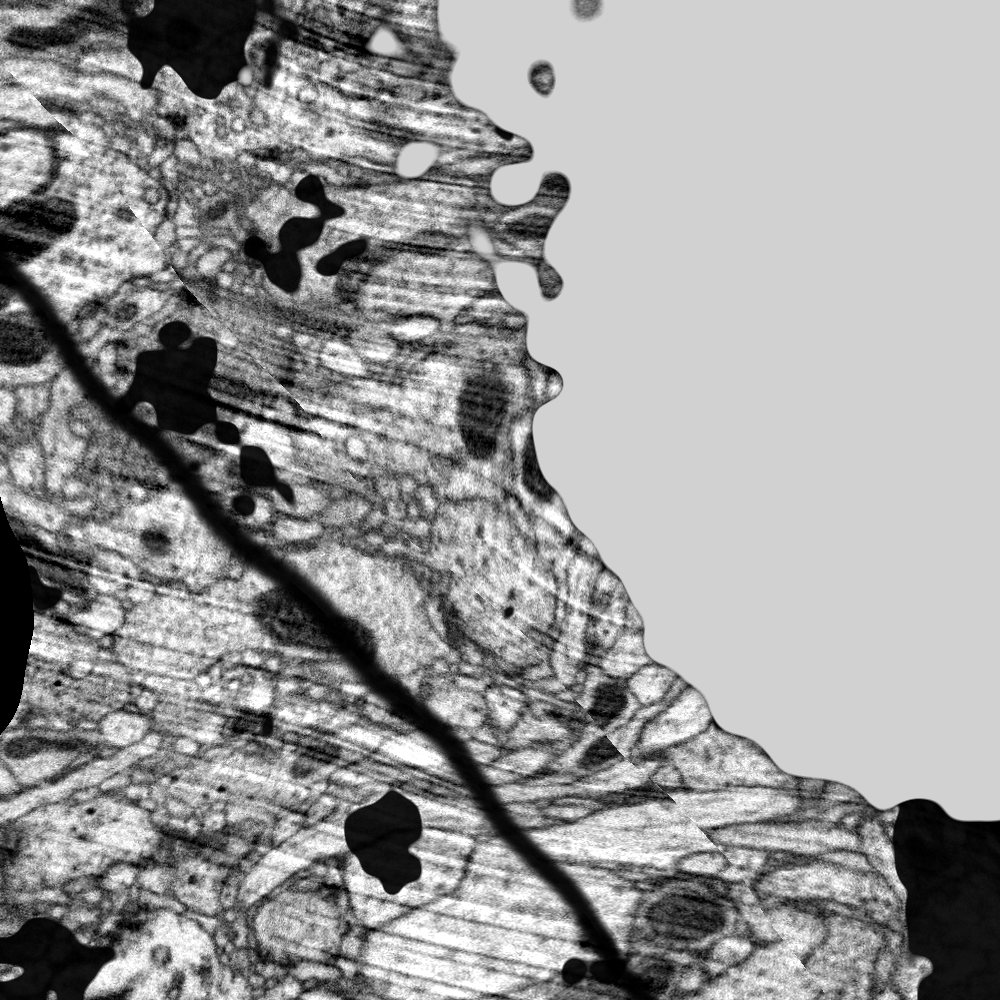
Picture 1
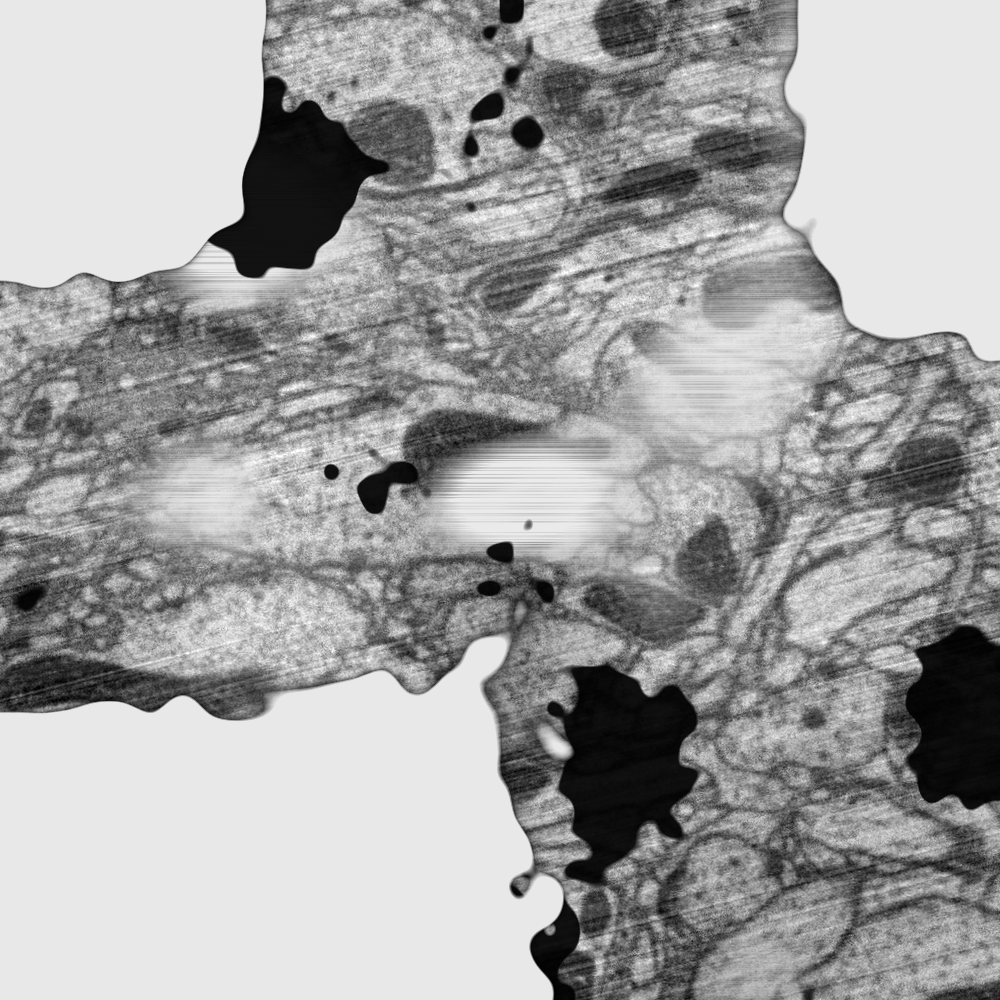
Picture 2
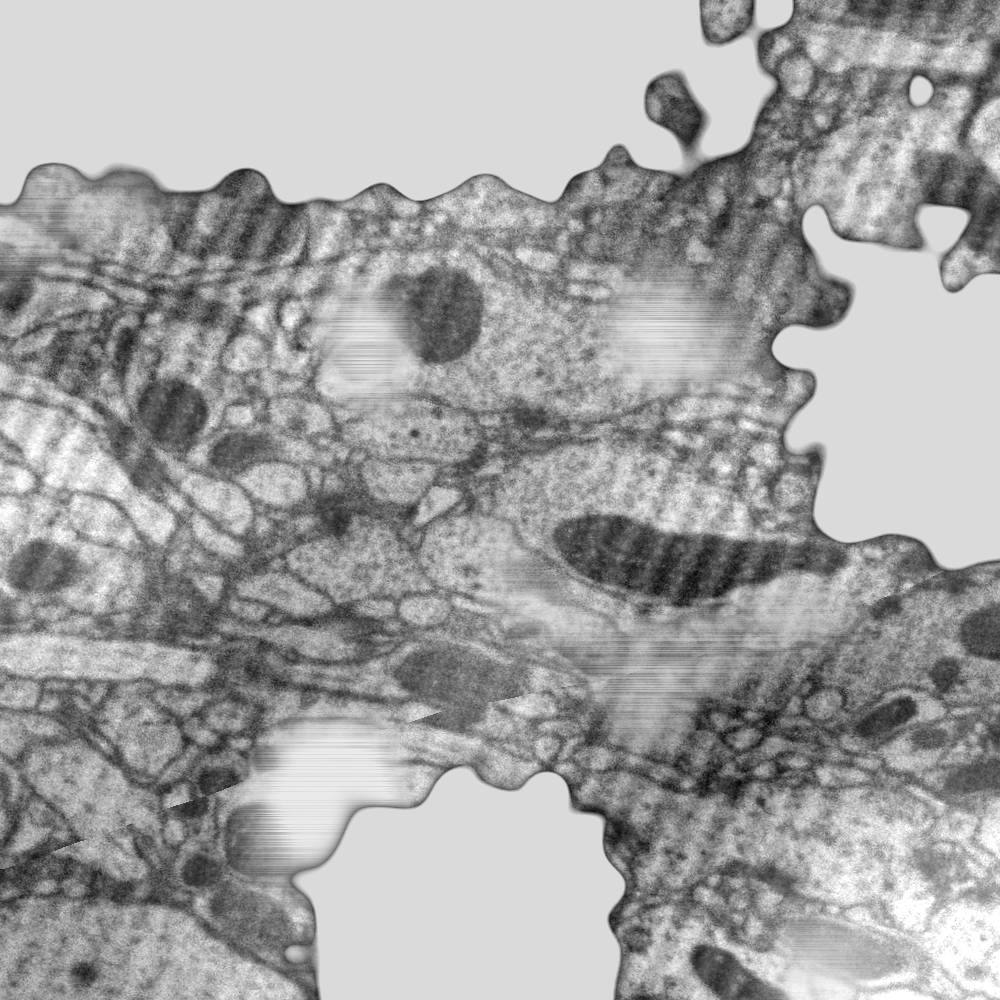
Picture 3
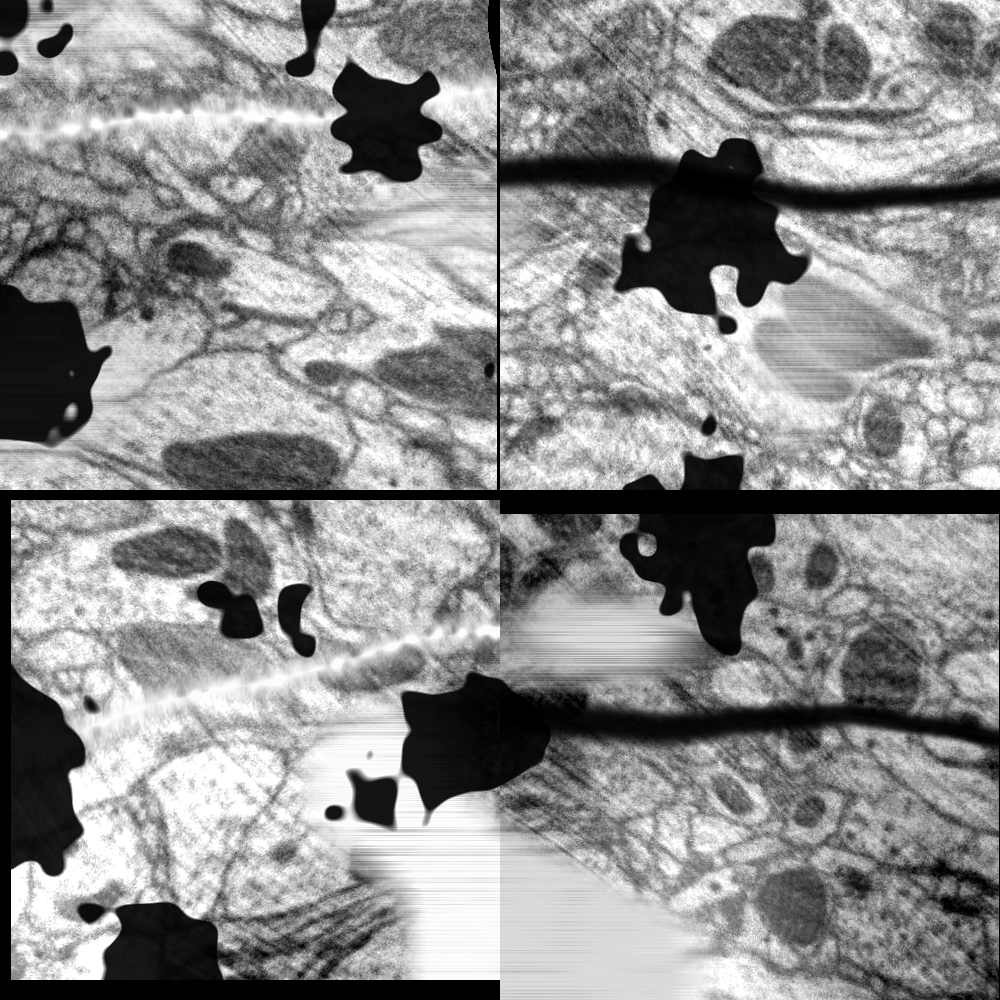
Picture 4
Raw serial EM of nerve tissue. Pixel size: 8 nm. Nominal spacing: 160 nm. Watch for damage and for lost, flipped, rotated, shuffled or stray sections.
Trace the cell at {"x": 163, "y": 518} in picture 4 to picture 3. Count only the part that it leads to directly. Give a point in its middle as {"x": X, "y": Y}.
{"x": 479, "y": 556}

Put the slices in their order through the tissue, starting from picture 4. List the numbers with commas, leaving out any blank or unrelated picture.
4, 2, 3, 1

